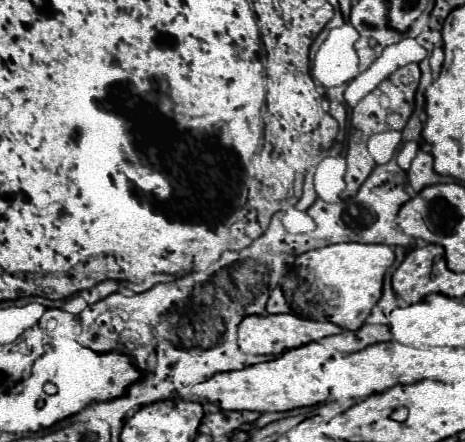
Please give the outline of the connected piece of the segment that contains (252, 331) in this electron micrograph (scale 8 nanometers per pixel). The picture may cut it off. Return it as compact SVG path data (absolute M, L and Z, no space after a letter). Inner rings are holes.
M264 314L264 316L246 316L238 326L238 344L240 350L246 354L264 354L264 356L278 356L288 348L298 348L300 344L308 344L314 340L322 340L332 334L340 334L342 328L332 322L316 322L298 318L294 314Z

